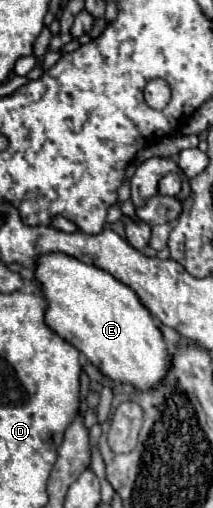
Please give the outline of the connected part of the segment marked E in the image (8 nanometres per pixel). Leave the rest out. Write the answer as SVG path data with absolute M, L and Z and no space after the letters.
M67 254L41 256L35 268L35 276L41 282L41 294L47 300L47 326L55 330L63 340L73 344L81 354L85 354L101 374L109 376L117 384L131 384L141 392L161 384L161 376L165 376L165 368L169 368L169 350L151 312L141 304L139 296L129 286L115 280L109 272Z

